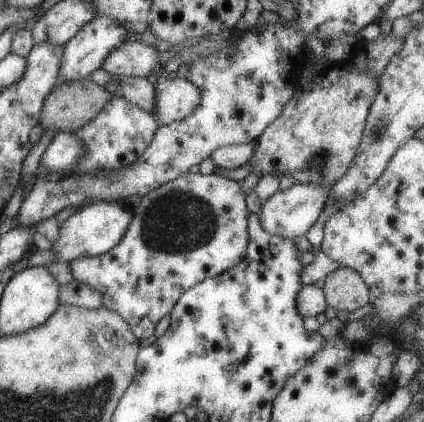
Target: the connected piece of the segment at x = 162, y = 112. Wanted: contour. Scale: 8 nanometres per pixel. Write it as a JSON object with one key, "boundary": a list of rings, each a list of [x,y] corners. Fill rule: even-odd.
{"boundary":[[[160,75],[153,84],[156,95],[153,115],[159,126],[183,119],[200,102],[199,89],[183,77]]]}

